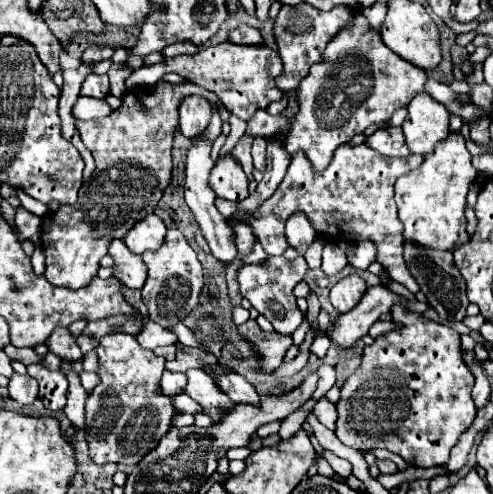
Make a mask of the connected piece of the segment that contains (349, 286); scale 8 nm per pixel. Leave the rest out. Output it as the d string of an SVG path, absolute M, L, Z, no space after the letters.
M347 275L331 287L331 303L339 313L351 311L365 295L367 285L359 275Z

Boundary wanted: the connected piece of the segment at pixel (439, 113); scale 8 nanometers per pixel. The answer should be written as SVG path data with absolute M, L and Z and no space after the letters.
M425 91L417 93L409 103L409 115L403 123L403 133L411 153L429 155L437 141L449 135L449 111Z

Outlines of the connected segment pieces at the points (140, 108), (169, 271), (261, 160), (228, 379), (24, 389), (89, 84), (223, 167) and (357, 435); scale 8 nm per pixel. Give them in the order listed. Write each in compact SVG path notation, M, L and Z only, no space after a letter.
M157 81L155 93L149 93L145 87L127 91L123 105L107 117L77 121L81 139L93 153L97 169L91 181L81 187L75 207L59 207L59 211L43 217L41 249L47 259L45 277L49 283L67 289L89 285L89 281L97 277L99 261L107 255L109 243L123 239L137 221L155 211L171 179L171 143L177 129L177 109L189 95L209 99L223 117L223 123L229 123L231 113L225 111L215 93L193 83L173 85L167 81Z
M177 229L167 231L167 237L165 237L161 249L143 253L143 261L149 267L147 281L141 289L143 303L147 307L149 319L159 323L163 329L167 329L167 327L179 323L181 319L185 319L199 305L199 297L201 297L203 285L205 285L201 263L197 261L197 255L191 249L191 245L187 243L187 239L183 237L183 233Z
M261 137L257 141L253 141L253 167L257 171L265 171L265 147L267 141L261 141Z
M227 373L217 377L219 389L237 405L237 403L249 403L249 405L259 405L261 397L257 395L255 387L239 373Z
M15 373L9 381L9 397L15 399L21 407L31 405L37 397L39 397L39 389L37 389L37 381L29 375L19 375Z
M89 75L83 81L83 87L79 91L79 95L83 97L95 97L95 99L105 99L109 95L109 79L107 75Z
M225 155L223 159L217 161L217 165L211 171L209 185L215 191L217 197L229 199L229 201L243 201L249 197L249 181L247 175L243 173L241 165Z
M395 309L395 321L401 323L401 327L383 333L371 345L365 345L359 369L341 387L335 435L347 447L357 451L375 447L387 449L415 467L445 465L449 461L449 451L457 443L459 435L469 429L477 415L477 407L471 399L475 377L461 359L459 333L455 329L425 319L423 315L411 313L407 309Z

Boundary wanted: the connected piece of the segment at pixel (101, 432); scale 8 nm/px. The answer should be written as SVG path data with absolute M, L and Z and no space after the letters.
M125 333L102 337L96 353L101 383L89 393L85 403L85 439L89 443L89 455L97 465L109 461L137 465L137 461L155 449L157 441L171 429L171 417L175 415L171 397L159 393L165 359L139 347L136 338Z

